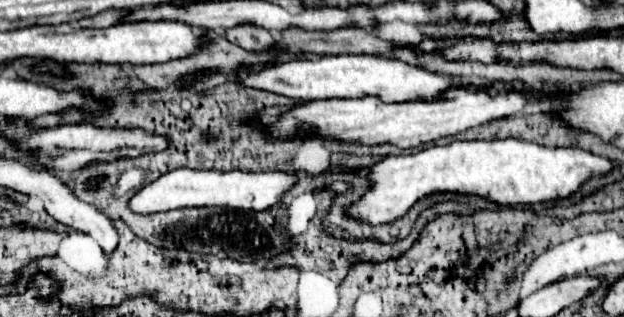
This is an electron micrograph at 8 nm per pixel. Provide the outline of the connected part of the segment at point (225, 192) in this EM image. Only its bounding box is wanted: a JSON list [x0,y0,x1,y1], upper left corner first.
[129,168,297,214]

